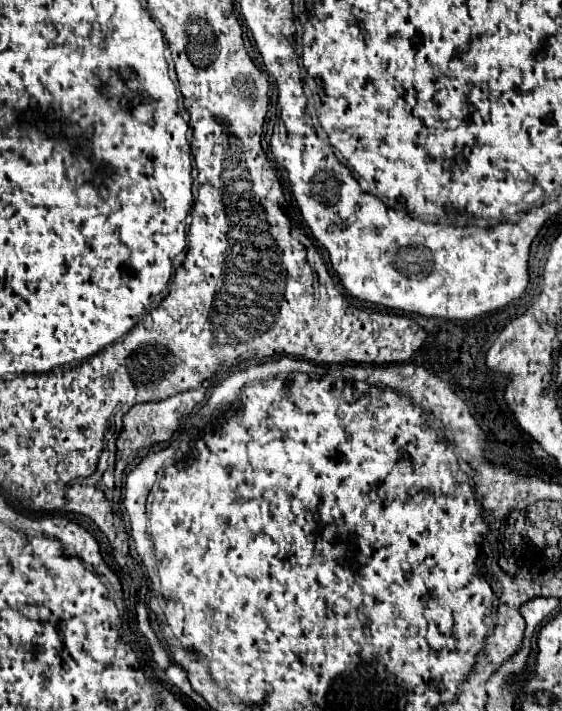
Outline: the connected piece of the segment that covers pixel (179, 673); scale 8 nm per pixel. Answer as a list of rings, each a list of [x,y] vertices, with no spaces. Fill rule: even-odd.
[[[169,665],[169,669],[165,671],[165,675],[167,675],[167,679],[175,685],[175,687],[179,687],[179,689],[183,689],[181,685],[189,685],[189,681],[187,681],[187,673],[185,673],[185,669],[183,667],[179,667],[179,665]]]

